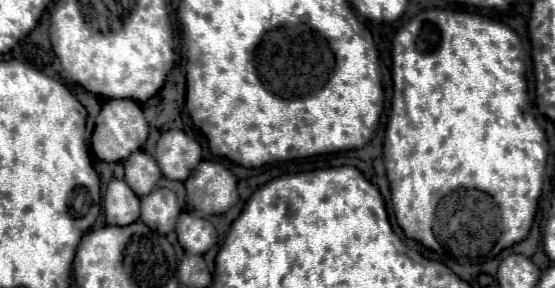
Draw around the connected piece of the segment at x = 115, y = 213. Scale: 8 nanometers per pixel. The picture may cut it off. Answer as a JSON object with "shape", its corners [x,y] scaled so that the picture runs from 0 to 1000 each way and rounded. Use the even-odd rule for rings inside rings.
{"shape":[[[200,622],[193,642],[189,760],[196,781],[232,781],[250,760],[250,684],[222,622]]]}

